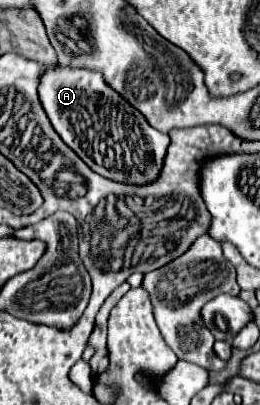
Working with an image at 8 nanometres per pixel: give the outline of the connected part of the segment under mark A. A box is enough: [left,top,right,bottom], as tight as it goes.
[38,64,170,184]

